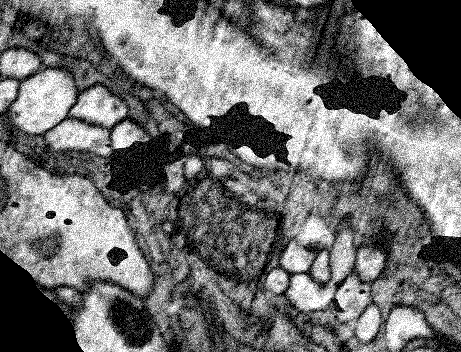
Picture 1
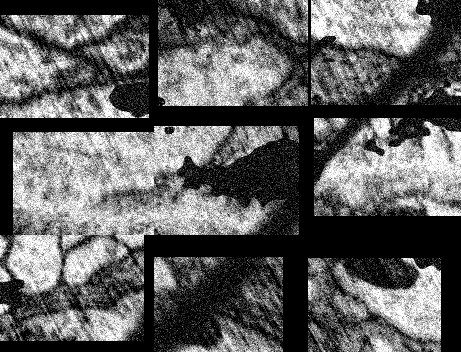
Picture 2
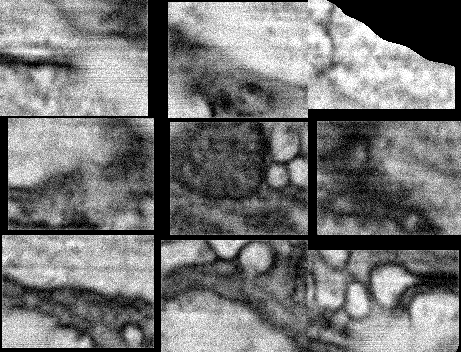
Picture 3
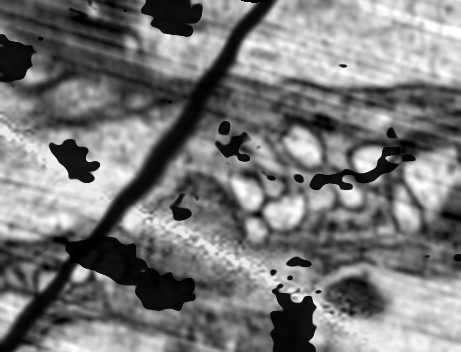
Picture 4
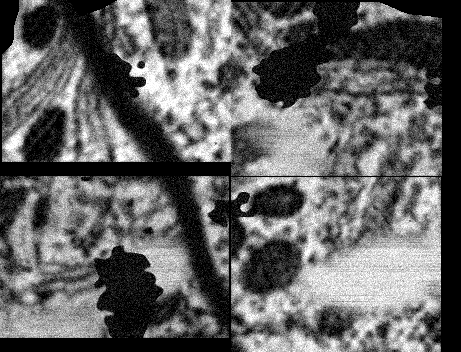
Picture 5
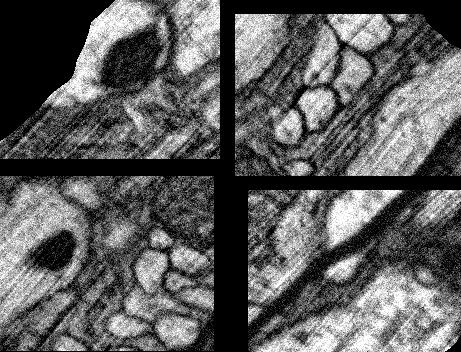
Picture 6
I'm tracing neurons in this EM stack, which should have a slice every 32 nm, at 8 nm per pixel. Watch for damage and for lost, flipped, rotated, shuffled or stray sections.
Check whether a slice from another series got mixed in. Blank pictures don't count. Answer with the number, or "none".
5

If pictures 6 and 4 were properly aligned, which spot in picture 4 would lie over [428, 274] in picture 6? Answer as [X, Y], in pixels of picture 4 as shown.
[127, 45]

